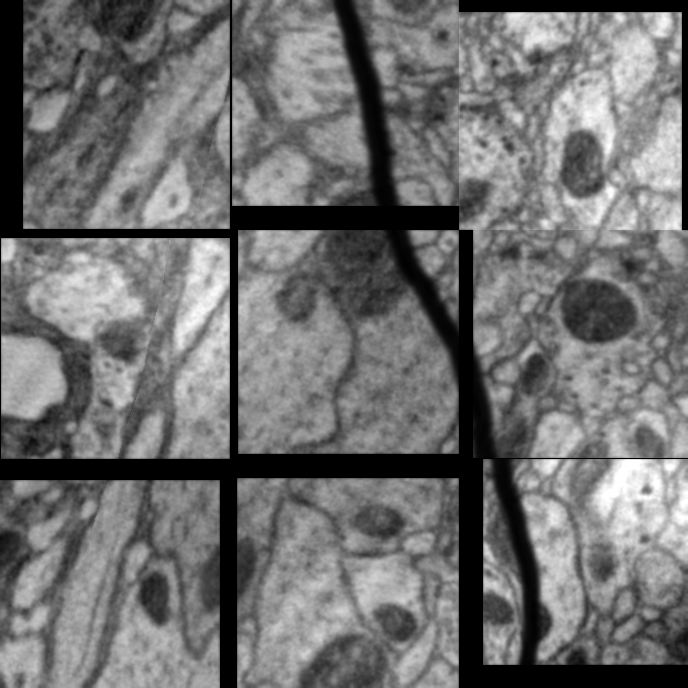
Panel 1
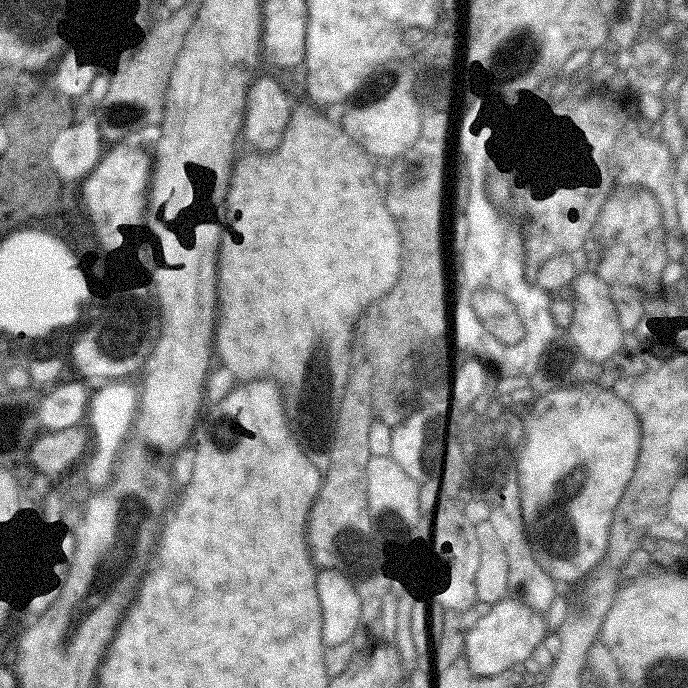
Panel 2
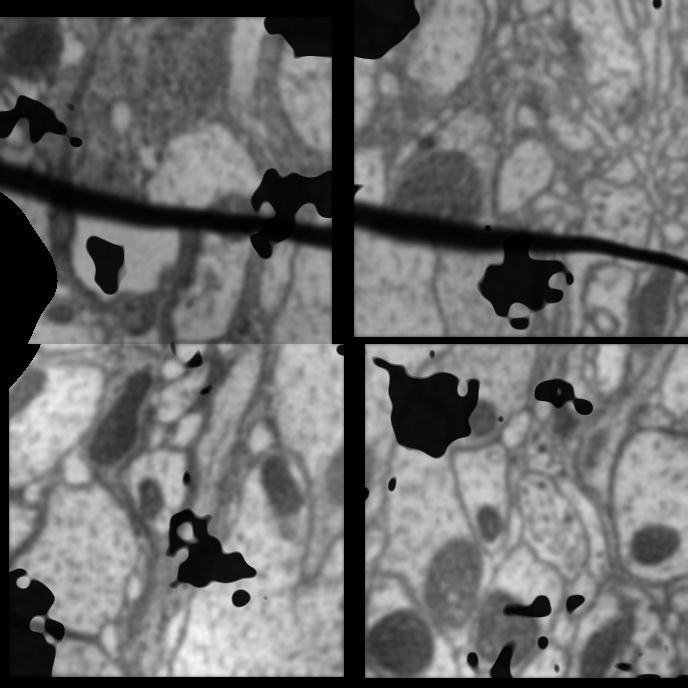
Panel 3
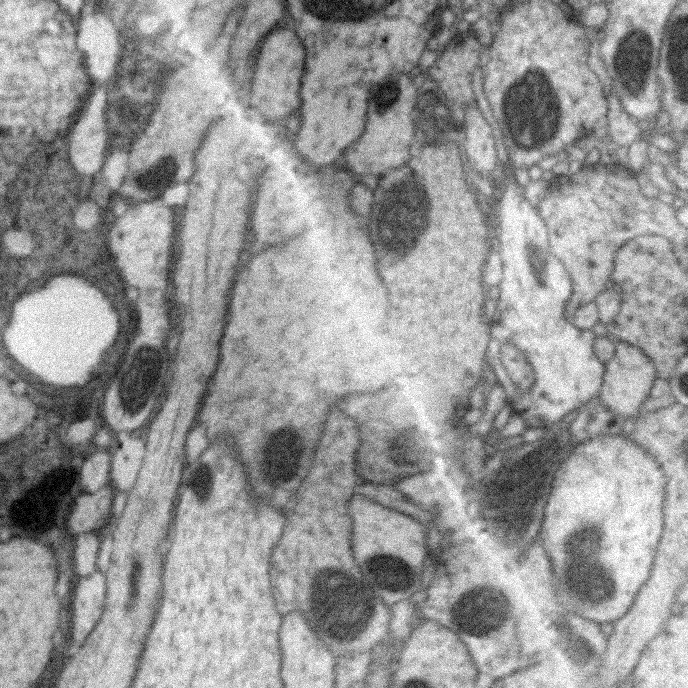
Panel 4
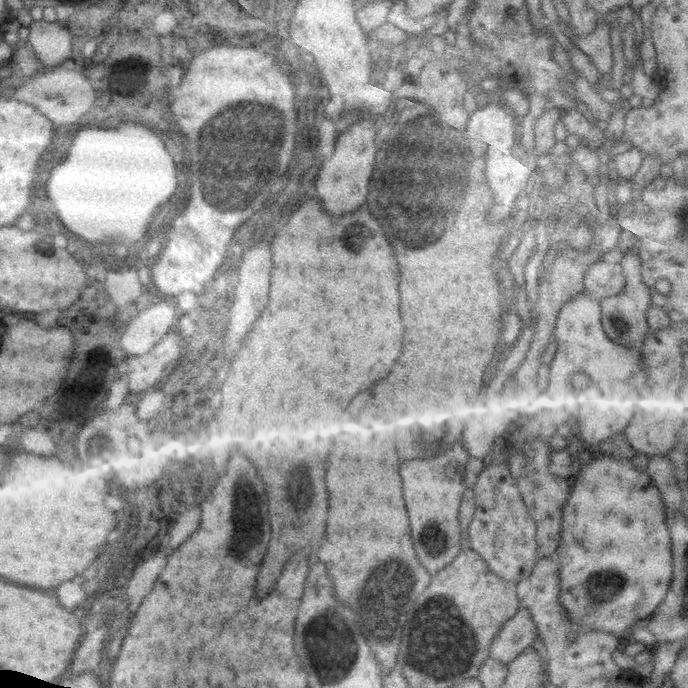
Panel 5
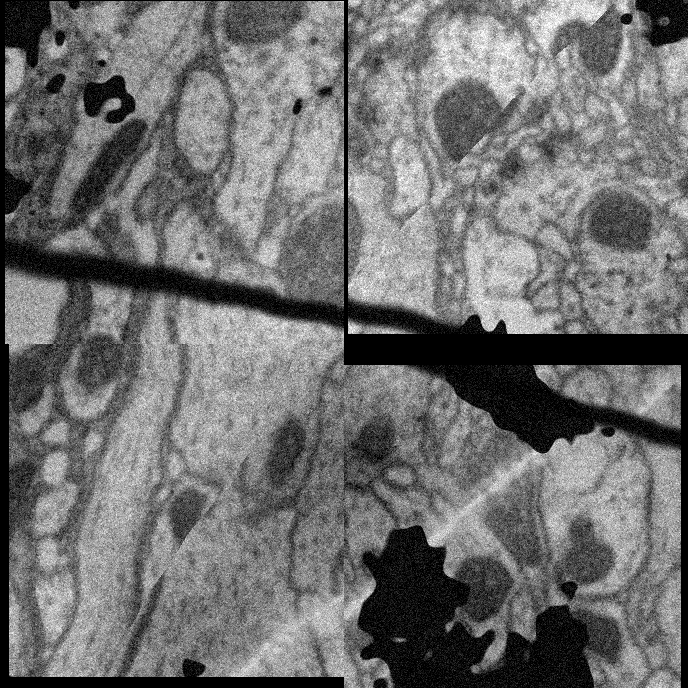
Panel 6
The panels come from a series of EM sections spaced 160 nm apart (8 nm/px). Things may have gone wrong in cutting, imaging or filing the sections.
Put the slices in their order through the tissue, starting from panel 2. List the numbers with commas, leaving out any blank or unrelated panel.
2, 4, 6, 1, 3, 5

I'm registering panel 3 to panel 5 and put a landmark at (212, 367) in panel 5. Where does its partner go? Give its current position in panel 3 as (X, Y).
(262, 372)

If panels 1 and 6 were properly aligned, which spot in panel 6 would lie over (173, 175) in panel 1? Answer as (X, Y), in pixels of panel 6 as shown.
(142, 136)

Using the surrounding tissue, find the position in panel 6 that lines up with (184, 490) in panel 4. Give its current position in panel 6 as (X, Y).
(164, 494)

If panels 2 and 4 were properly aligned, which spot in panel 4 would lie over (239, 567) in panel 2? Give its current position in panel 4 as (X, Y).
(216, 599)

